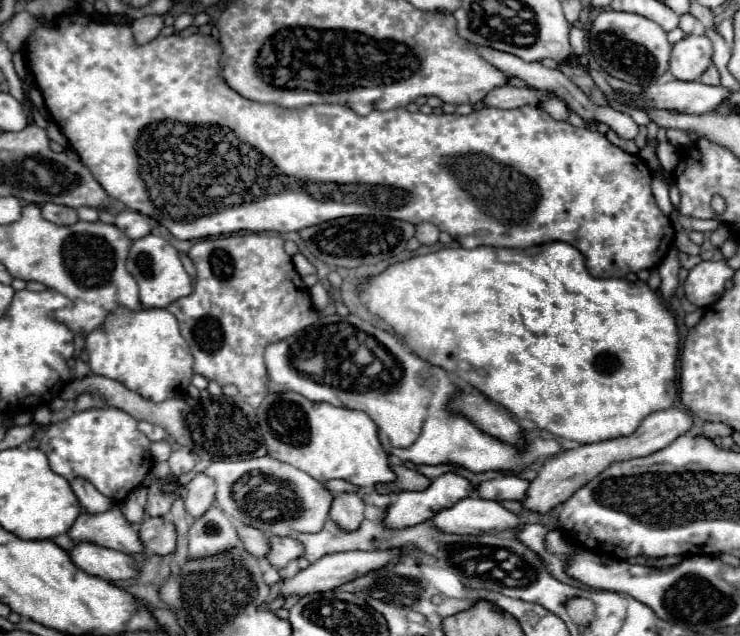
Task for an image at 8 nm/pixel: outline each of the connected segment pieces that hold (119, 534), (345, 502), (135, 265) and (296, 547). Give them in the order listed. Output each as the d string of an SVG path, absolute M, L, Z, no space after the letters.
M115 507L105 515L85 515L81 513L77 521L69 529L69 537L75 543L95 543L99 547L117 549L129 555L141 553L141 541L137 539L137 531L125 521L121 511Z
M339 493L335 495L329 517L337 523L337 527L351 533L357 531L361 521L365 519L363 511L365 511L365 503L357 493Z
M153 233L133 241L133 247L127 257L127 271L135 277L139 285L139 299L143 307L167 307L169 303L191 295L191 277L183 269L177 249L167 239Z
M271 537L271 551L269 551L269 563L277 569L285 567L289 561L299 559L305 555L305 547L301 541L293 537Z

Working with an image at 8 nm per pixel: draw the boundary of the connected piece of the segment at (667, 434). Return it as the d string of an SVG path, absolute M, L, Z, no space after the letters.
M671 407L671 409L649 415L633 435L617 437L617 439L609 439L609 441L601 441L601 443L591 443L591 445L581 445L571 451L561 451L559 455L547 459L543 463L537 477L531 481L525 497L521 499L521 505L523 505L523 509L533 511L533 513L541 513L541 515L549 513L557 505L565 503L579 487L583 487L593 477L597 477L613 461L651 455L653 451L659 451L659 449L667 447L669 443L673 443L677 437L689 433L691 427L693 427L691 413L681 407Z

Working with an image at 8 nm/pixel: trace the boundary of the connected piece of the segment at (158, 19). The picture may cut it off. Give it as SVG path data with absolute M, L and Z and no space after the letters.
M145 15L141 19L135 19L131 23L131 31L133 31L133 39L137 45L145 45L149 41L153 41L163 29L163 17L161 15Z

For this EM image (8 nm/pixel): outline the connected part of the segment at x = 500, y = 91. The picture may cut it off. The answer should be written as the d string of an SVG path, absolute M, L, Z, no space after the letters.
M503 85L503 87L491 89L485 95L483 105L497 107L497 109L515 109L515 107L523 107L523 105L537 105L539 99L543 99L545 95L547 95L547 91L535 91L535 89L527 89L527 87Z

